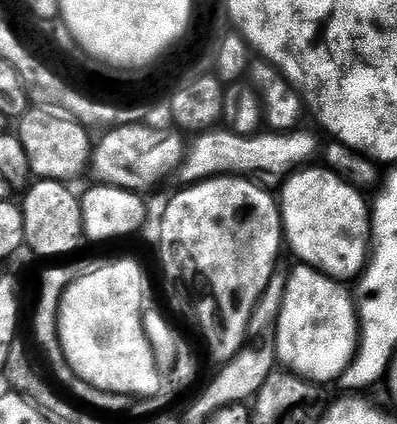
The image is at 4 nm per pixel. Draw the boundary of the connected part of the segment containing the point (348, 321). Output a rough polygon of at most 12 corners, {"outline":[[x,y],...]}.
{"outline":[[282,304],[282,369],[318,386],[357,355],[357,306]]}

